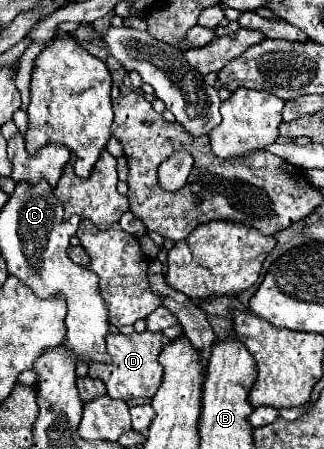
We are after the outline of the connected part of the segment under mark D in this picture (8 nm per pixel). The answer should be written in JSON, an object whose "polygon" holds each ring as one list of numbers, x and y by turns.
{"polygon":[[133,331,131,335,109,333,105,339,107,339,107,353,111,355,111,363,91,363,89,377,101,379,107,387,107,395,113,399,129,401,129,399,145,397,147,401,151,401,163,377,163,367,159,365,157,357,163,351,163,347,169,343,169,339,163,333,151,333,151,331,143,331,143,333]]}

